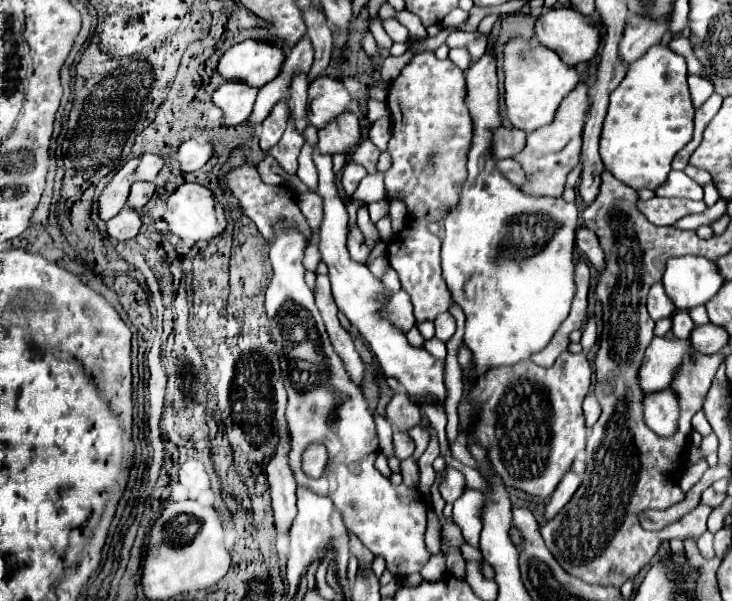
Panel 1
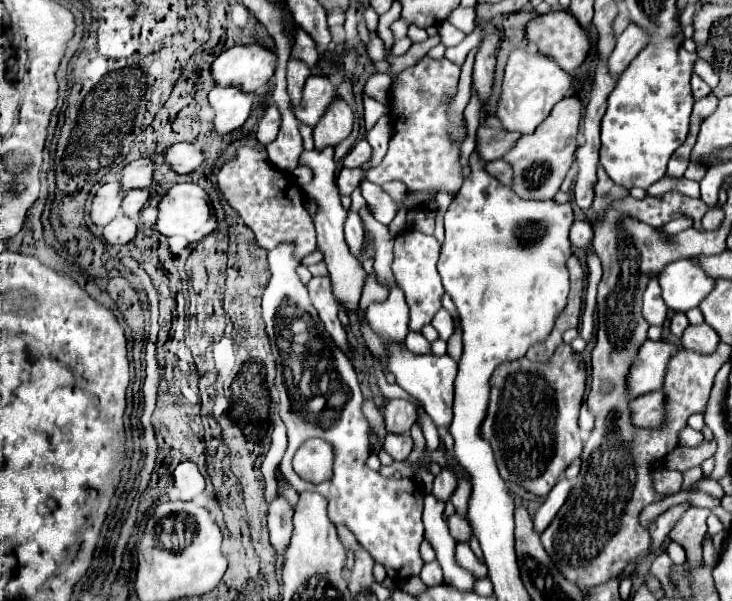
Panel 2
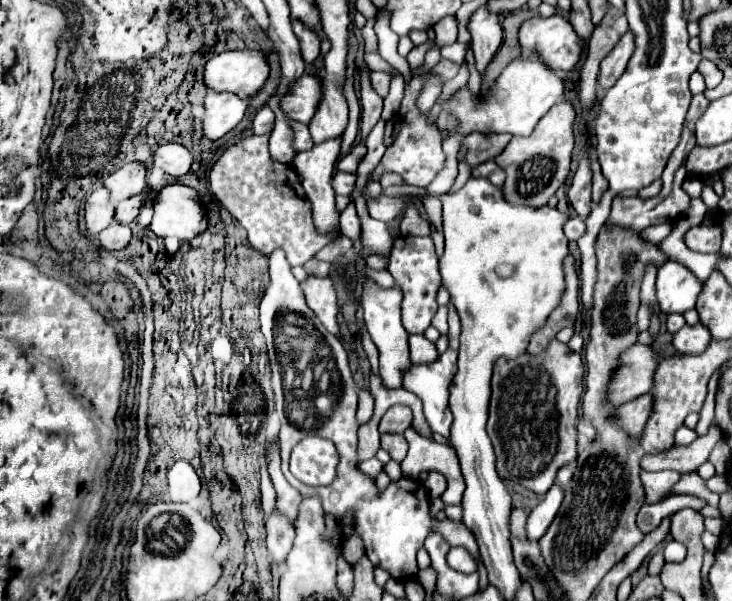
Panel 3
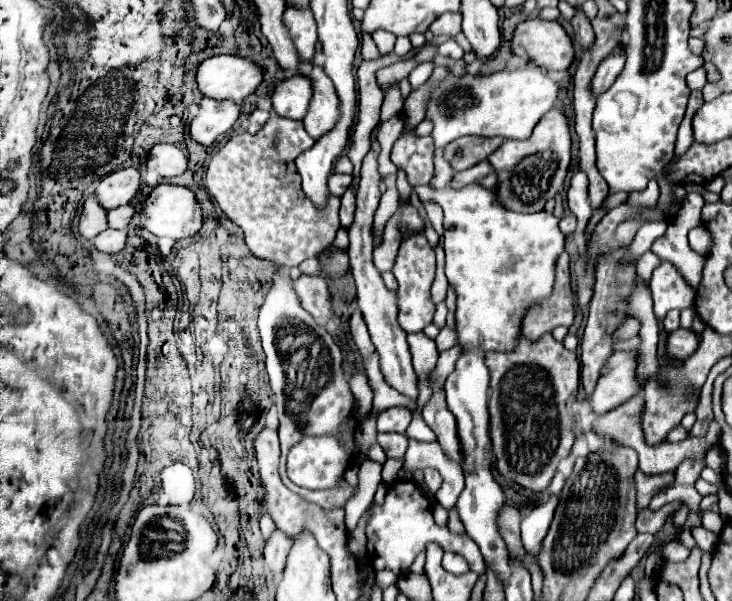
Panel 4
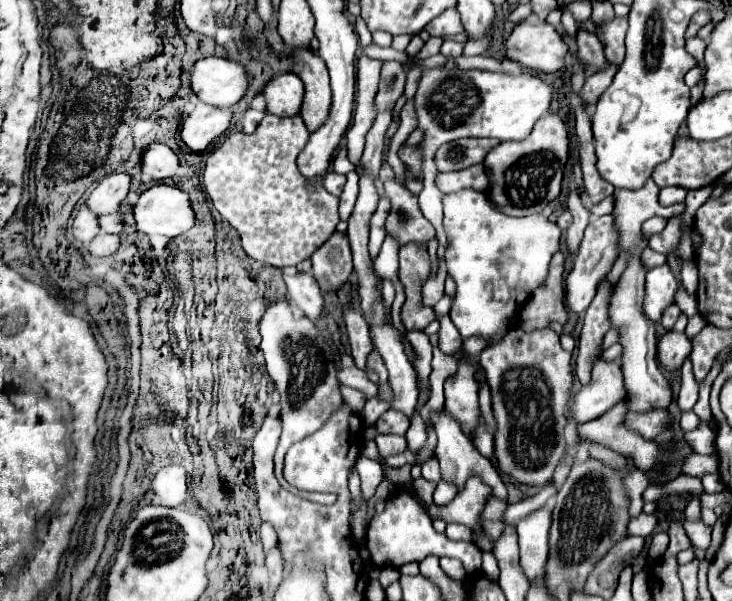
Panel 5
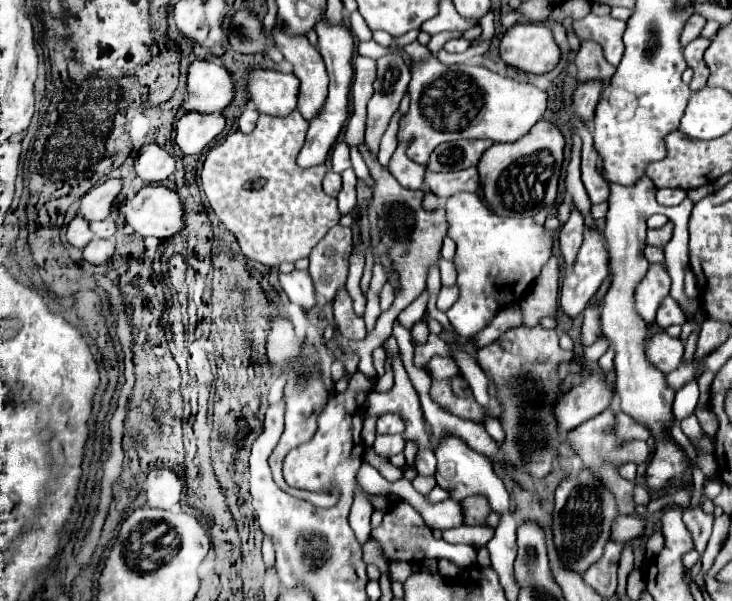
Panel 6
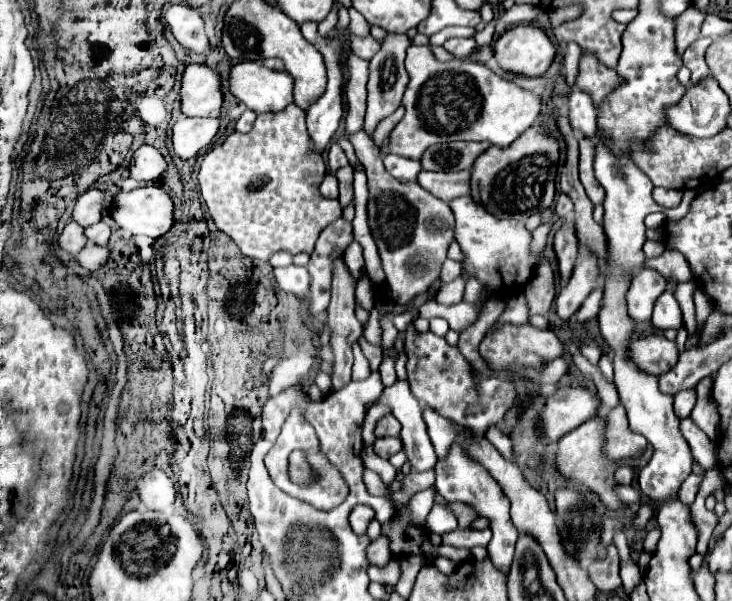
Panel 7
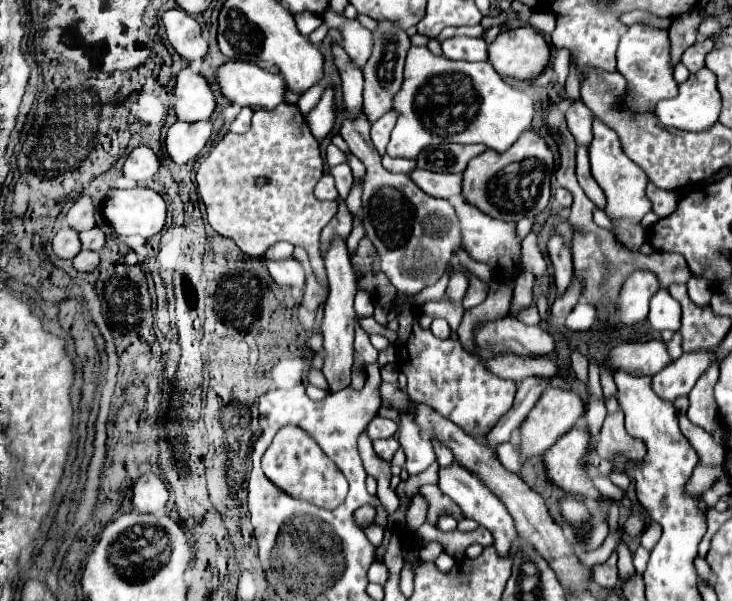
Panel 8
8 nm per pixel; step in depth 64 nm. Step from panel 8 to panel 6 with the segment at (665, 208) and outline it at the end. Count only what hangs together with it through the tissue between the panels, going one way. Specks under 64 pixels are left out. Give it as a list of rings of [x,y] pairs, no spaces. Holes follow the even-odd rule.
[[[662,188],[656,191],[656,200],[664,206],[676,206],[687,197],[686,190],[680,188]]]

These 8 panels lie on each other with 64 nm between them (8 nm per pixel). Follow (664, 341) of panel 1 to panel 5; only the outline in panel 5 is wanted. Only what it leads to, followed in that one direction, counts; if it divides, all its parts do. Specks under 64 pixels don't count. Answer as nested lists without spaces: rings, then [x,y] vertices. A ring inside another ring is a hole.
[[[598,360],[590,384],[582,386],[582,390],[570,402],[570,416],[578,424],[584,424],[622,402],[626,394],[620,360]]]

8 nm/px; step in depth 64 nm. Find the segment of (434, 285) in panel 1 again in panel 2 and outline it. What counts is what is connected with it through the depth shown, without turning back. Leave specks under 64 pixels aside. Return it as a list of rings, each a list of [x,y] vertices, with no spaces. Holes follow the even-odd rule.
[[[430,56],[420,58],[414,66],[406,68],[406,70],[396,78],[396,84],[394,84],[392,94],[390,94],[390,96],[392,96],[390,110],[392,110],[392,118],[394,118],[394,136],[390,138],[390,148],[388,148],[388,154],[384,156],[382,164],[380,164],[380,166],[376,166],[376,168],[370,168],[370,170],[374,170],[374,172],[370,174],[370,178],[372,178],[376,184],[386,184],[386,182],[400,180],[400,182],[404,182],[404,184],[406,184],[408,194],[416,194],[416,192],[422,192],[422,190],[430,190],[430,188],[432,188],[432,190],[436,190],[436,194],[446,192],[446,194],[450,194],[450,196],[456,196],[456,192],[460,190],[460,186],[462,186],[462,182],[464,182],[464,176],[462,176],[462,164],[460,164],[460,142],[454,142],[454,140],[450,138],[450,134],[448,134],[448,128],[450,128],[448,108],[450,108],[450,104],[452,104],[452,100],[454,100],[454,96],[456,96],[456,90],[458,90],[458,78],[460,78],[460,66],[452,64],[452,62],[450,62],[450,60],[446,60],[446,58],[442,58],[442,60],[432,60]],[[404,230],[394,238],[392,270],[396,276],[396,284],[404,290],[410,306],[410,330],[421,330],[426,324],[430,324],[434,314],[442,308],[444,286],[436,270],[438,254],[440,254],[440,244],[434,236],[426,236],[414,230]]]

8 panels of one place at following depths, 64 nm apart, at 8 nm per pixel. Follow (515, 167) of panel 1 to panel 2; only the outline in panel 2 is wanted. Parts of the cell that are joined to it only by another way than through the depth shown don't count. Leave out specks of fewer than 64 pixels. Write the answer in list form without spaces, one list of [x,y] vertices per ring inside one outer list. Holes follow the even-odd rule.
[[[494,160],[490,164],[486,164],[486,170],[496,176],[502,184],[512,184],[512,166],[506,160]]]

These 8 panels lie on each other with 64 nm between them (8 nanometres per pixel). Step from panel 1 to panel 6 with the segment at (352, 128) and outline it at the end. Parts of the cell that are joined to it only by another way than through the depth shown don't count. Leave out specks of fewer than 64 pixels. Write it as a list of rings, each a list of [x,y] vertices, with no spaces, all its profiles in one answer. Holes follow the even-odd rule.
[[[276,26],[272,40],[278,44],[284,58],[294,66],[294,76],[300,80],[298,112],[310,122],[320,114],[328,96],[328,74],[324,60],[306,36],[286,36],[282,28]]]

